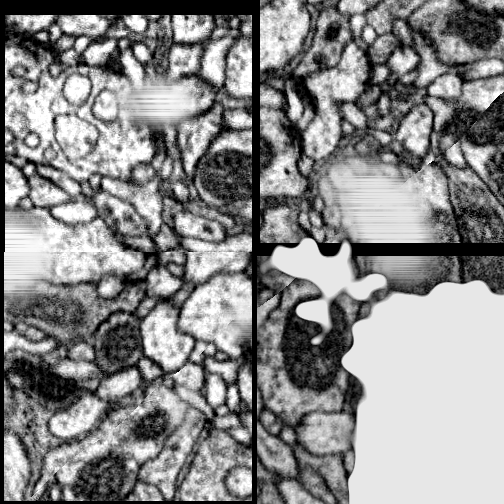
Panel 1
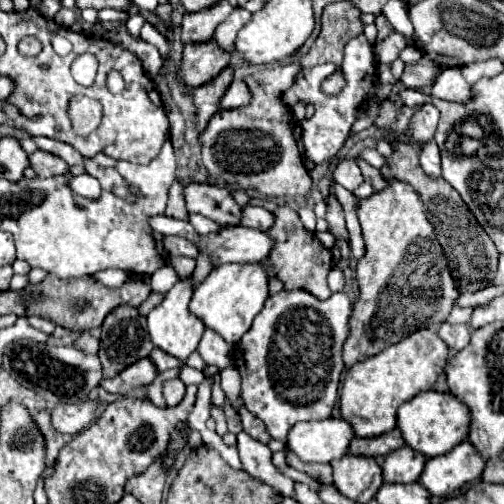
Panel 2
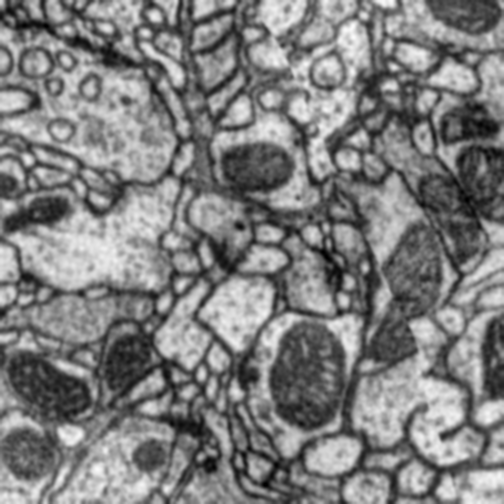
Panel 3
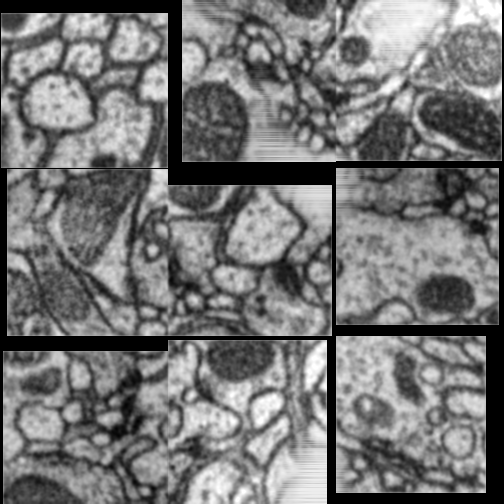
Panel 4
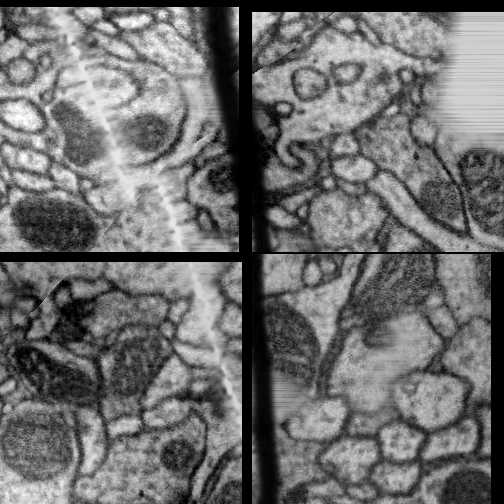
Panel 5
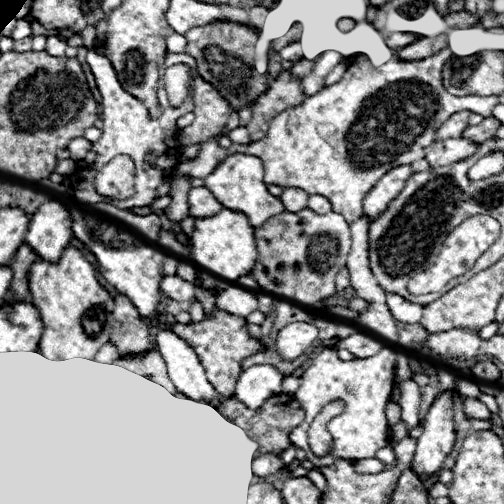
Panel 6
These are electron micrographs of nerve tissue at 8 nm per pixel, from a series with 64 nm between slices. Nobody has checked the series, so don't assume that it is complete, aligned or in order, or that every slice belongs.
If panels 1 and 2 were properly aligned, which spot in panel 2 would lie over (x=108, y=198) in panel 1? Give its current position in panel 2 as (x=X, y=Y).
(x=115, y=173)

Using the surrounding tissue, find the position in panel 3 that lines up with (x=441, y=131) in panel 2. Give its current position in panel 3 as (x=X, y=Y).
(x=436, y=116)

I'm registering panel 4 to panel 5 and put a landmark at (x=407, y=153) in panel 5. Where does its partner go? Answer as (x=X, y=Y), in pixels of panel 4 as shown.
(x=95, y=361)

